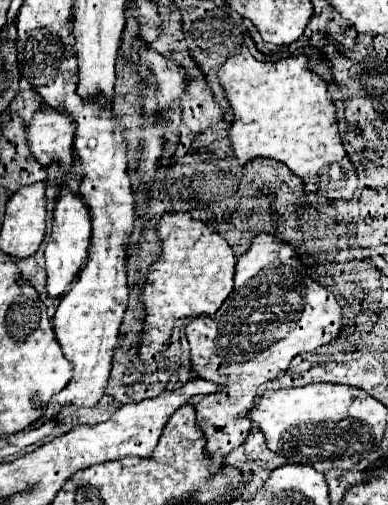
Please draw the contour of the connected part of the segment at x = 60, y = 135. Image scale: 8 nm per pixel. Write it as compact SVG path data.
M49 107L39 111L27 131L27 141L37 161L43 165L49 165L53 161L69 165L73 127L75 125L71 125L71 119L63 113L55 113Z

